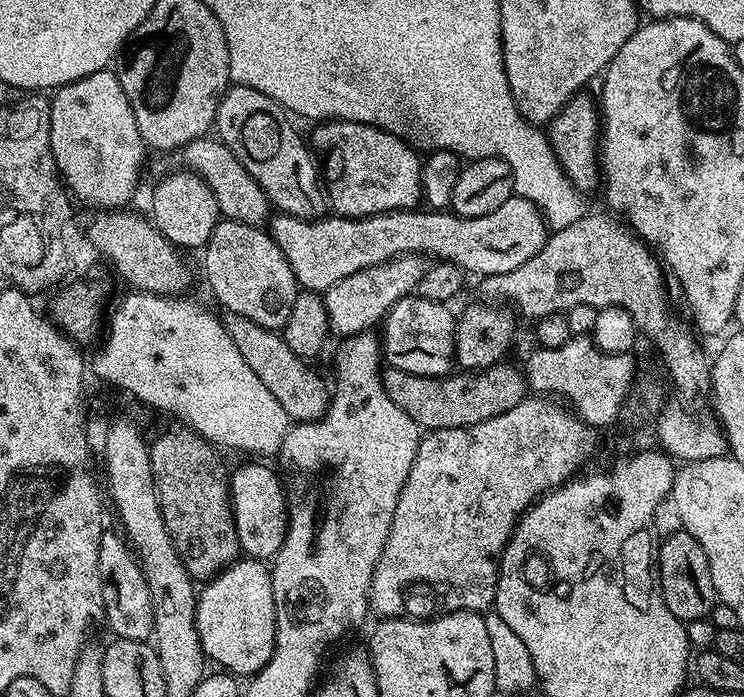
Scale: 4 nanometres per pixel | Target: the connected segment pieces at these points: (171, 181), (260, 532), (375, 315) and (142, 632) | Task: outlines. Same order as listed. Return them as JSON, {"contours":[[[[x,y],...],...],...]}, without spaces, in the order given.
{"contours":[[[[191,170],[172,172],[152,192],[152,212],[150,219],[160,233],[176,245],[177,249],[203,249],[208,243],[214,226],[222,217],[220,207],[203,178]]],[[[252,462],[233,471],[230,476],[232,517],[238,534],[240,551],[245,557],[268,562],[282,546],[288,529],[288,502],[284,499],[284,481],[279,471],[271,472],[267,463]]],[[[419,254],[396,256],[385,264],[363,268],[358,270],[358,274],[350,274],[350,278],[342,278],[331,284],[328,291],[323,293],[329,333],[333,337],[347,338],[375,329],[403,296],[415,293],[428,266],[429,261]]],[[[105,530],[98,542],[98,570],[102,578],[102,598],[104,599],[103,619],[108,620],[108,628],[117,640],[147,641],[154,626],[154,610],[150,602],[150,586],[146,586],[146,578],[140,569],[140,562],[130,547],[127,539],[119,531]]]]}

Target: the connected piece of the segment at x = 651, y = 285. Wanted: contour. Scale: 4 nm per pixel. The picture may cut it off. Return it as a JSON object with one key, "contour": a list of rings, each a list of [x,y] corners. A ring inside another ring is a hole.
{"contour":[[[596,212],[593,214],[586,214],[582,218],[578,218],[578,222],[574,222],[571,226],[566,226],[565,228],[557,228],[555,231],[549,235],[547,242],[542,246],[542,250],[538,250],[538,254],[534,254],[534,258],[530,258],[530,262],[522,262],[522,266],[518,266],[518,270],[510,270],[506,274],[498,274],[497,276],[486,276],[479,281],[480,292],[485,301],[491,302],[493,305],[500,306],[507,302],[521,317],[529,316],[532,322],[537,322],[543,319],[544,316],[548,315],[558,315],[560,313],[566,314],[574,306],[594,306],[596,309],[609,308],[610,306],[618,306],[619,308],[624,308],[630,314],[630,318],[634,318],[637,329],[641,333],[644,332],[649,336],[650,339],[656,343],[656,348],[660,351],[660,356],[664,359],[664,364],[668,367],[668,372],[672,375],[672,380],[676,383],[676,388],[680,391],[680,396],[684,400],[696,400],[700,396],[700,391],[705,391],[706,385],[710,380],[710,368],[706,363],[704,364],[704,356],[700,353],[700,344],[695,340],[697,337],[694,335],[693,329],[689,327],[687,323],[684,324],[675,316],[674,313],[668,309],[668,300],[664,297],[664,276],[666,280],[666,272],[662,267],[662,261],[631,228],[628,227],[627,223],[621,222],[615,215],[607,214],[608,216],[603,216],[602,213]]]}

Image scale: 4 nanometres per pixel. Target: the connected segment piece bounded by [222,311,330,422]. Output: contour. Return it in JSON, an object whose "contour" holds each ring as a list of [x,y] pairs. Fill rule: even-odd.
{"contour":[[[225,311],[222,316],[226,334],[230,334],[231,351],[242,357],[246,366],[258,374],[266,390],[278,398],[282,410],[286,410],[289,421],[307,422],[319,420],[328,408],[330,388],[324,385],[322,377],[311,368],[309,361],[303,356],[294,354],[290,346],[286,346],[283,335],[271,328],[258,326],[258,322],[250,322],[250,318],[242,318],[242,314]]]}

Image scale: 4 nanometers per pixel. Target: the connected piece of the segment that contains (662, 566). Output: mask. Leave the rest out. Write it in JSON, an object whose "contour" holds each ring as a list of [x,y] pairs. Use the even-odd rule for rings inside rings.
{"contour":[[[675,530],[658,544],[658,587],[660,596],[666,602],[670,614],[682,621],[703,620],[718,603],[714,590],[714,578],[710,578],[710,568],[702,546],[691,534]]]}

